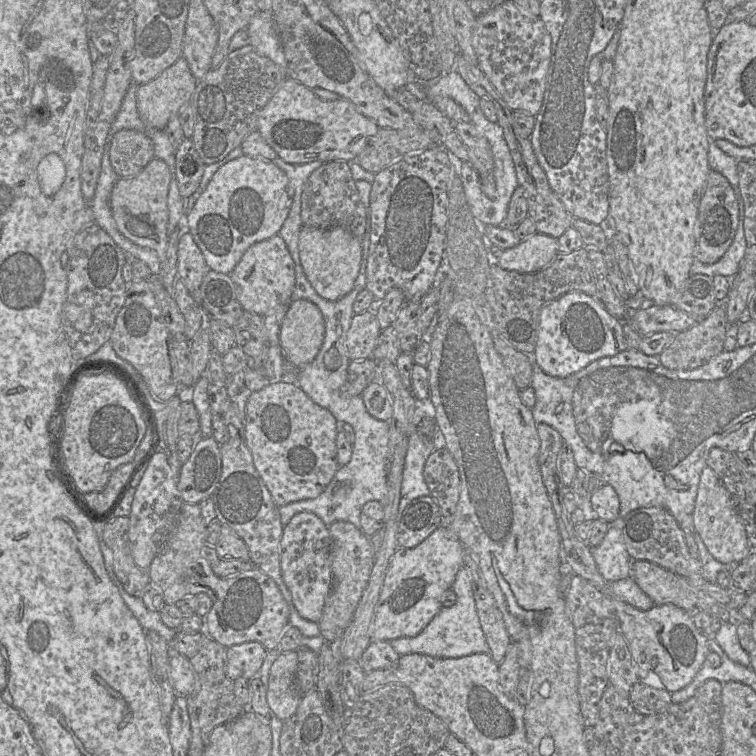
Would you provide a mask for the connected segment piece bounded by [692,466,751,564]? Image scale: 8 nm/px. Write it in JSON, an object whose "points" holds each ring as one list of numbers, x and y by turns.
{"points":[[707,466,700,475,692,520,695,533,700,536,709,553,718,562,740,563,751,553,745,526,733,507,727,489]]}

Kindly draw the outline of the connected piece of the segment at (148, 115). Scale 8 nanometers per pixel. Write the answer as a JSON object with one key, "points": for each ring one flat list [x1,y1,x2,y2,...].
{"points":[[183,57,179,58,155,79,138,86,136,98,141,120,149,128,164,130,169,119,190,102,197,83,198,80,191,73,187,61]]}

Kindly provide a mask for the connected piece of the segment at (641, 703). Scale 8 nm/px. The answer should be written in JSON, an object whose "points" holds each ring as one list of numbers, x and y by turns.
{"points":[[635,682,630,689,629,699,633,708,642,715,654,715,663,711,671,703,671,693]]}

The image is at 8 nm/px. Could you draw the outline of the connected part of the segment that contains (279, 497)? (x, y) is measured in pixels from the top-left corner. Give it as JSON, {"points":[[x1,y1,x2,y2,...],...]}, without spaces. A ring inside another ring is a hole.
{"points":[[271,381,253,392,245,411,246,444,253,463,278,507,319,496,337,469,337,420,313,402,295,381]]}

